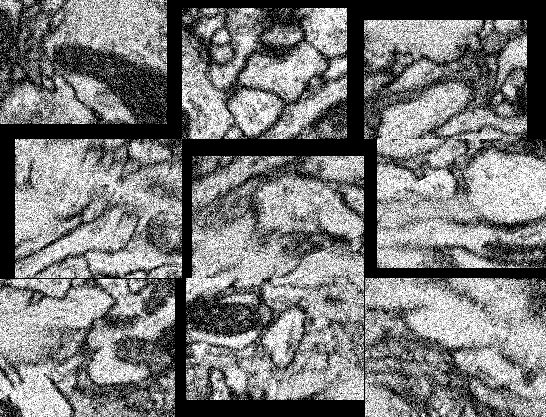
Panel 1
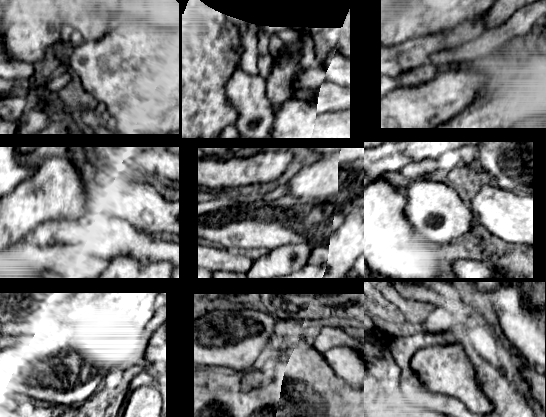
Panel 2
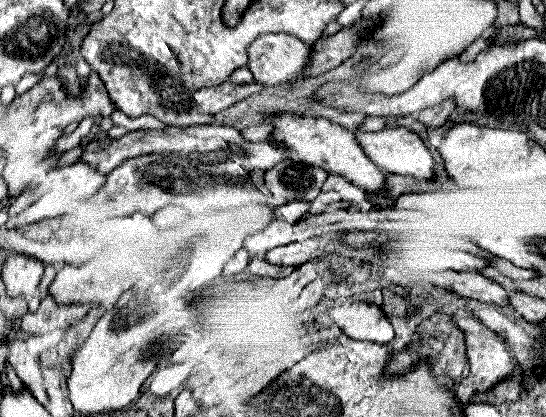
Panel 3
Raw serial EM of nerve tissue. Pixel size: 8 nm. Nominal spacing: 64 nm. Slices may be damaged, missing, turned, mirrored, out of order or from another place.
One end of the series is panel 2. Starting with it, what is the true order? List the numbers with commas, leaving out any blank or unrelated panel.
2, 3, 1

